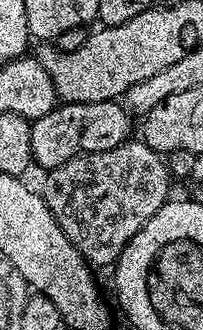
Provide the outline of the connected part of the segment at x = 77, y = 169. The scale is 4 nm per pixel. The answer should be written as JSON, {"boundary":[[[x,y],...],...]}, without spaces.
{"boundary":[[[129,140],[106,152],[79,154],[44,177],[42,197],[54,220],[93,267],[111,267],[130,240],[169,201],[167,161],[143,140]]]}

